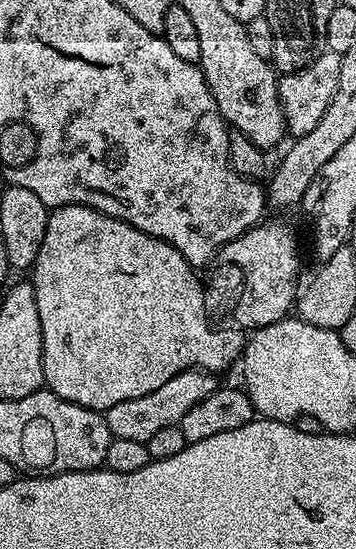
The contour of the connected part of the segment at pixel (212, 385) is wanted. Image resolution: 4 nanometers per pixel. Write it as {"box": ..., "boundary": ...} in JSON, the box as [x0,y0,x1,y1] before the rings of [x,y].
{"box":[105,369,217,443],"boundary":[[[188,369],[177,373],[177,377],[169,377],[153,393],[145,393],[145,397],[133,397],[129,401],[121,401],[121,405],[107,408],[105,418],[112,436],[125,441],[141,441],[147,443],[149,437],[156,435],[160,429],[178,427],[180,421],[205,397],[209,397],[217,389],[216,376],[202,369]]]}

